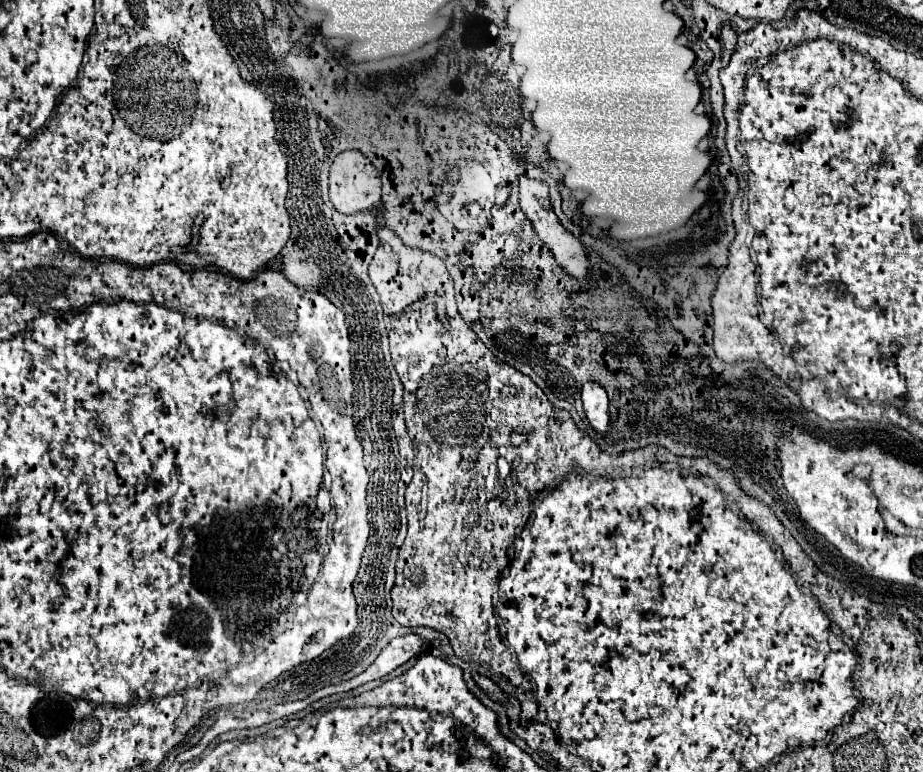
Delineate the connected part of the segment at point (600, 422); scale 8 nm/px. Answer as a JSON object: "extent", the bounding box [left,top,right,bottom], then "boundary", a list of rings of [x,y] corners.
{"extent":[582,383,612,435],"boundary":[[[586,383],[582,387],[582,405],[590,427],[602,435],[608,435],[612,421],[608,413],[606,391],[598,383]]]}

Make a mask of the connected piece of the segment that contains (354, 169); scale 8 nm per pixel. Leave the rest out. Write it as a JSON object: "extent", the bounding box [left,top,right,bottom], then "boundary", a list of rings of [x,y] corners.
{"extent":[330,149,382,215],"boundary":[[[356,149],[342,151],[336,155],[330,167],[330,193],[334,207],[344,215],[354,215],[362,211],[382,209],[382,181],[376,167]]]}

